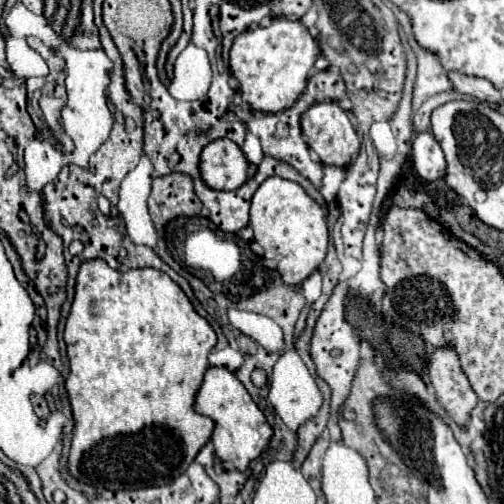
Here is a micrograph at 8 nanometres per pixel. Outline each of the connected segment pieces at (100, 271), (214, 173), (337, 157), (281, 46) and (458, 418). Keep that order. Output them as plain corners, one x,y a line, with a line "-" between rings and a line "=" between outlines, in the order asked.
104,260
84,262
78,272
76,296
72,302
70,316
66,320
66,330
64,330
64,342
68,350
68,360
70,360
70,376
66,380
66,390
68,390
68,398
70,398
74,422
76,422
70,458
68,458
70,474
76,480
86,482
94,488
108,488
108,490
130,490
136,486
162,486
162,484
172,482
172,478
180,476
190,466
190,462
196,458
200,448
210,440
212,430
214,430
214,420
194,410
194,398
202,386
204,372
210,368
208,354
216,346
216,340
218,338
216,338
212,324
194,310
190,298
168,274
154,270
154,268
130,268
126,272
118,272
110,268
=
228,138
210,142
200,156
204,182
214,190
236,190
248,180
248,160
238,144
=
326,100
326,102
316,102
312,104
302,116
300,116
300,126
302,126
302,134
306,136
306,144
318,152
320,160
326,166
348,166
356,152
360,150
360,140
358,134
346,114
346,110
340,108
338,102
334,100
=
274,18
270,26
246,30
234,38
230,52
232,74
240,80
240,94
252,110
280,112
290,108
306,90
308,74
320,56
320,44
302,20
=
452,348
430,352
428,376
444,410
462,430
466,430
466,422
478,404
478,396
472,386
468,386
468,378
464,378
464,372
460,370
456,352

